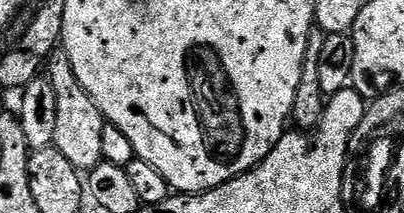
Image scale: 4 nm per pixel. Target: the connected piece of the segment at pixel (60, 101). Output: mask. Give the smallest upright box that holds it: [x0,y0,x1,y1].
[45,49,107,173]

